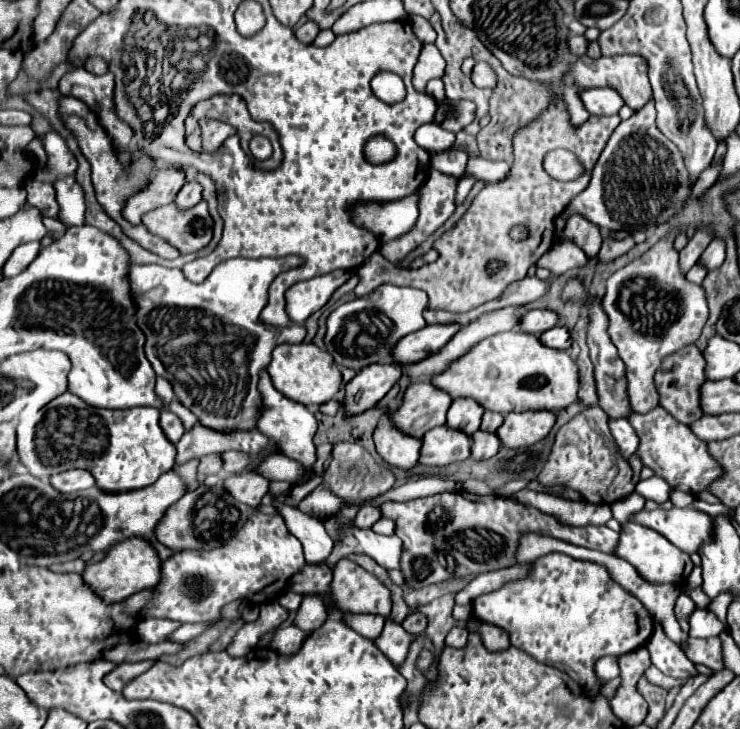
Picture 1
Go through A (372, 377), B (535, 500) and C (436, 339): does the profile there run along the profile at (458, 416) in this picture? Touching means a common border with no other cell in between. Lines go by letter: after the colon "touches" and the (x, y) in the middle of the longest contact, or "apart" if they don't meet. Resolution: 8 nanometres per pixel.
A: apart
B: apart
C: apart

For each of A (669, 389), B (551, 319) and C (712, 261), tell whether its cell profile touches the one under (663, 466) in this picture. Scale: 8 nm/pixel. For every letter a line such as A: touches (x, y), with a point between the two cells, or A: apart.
A: touches (673, 416)
B: apart
C: apart

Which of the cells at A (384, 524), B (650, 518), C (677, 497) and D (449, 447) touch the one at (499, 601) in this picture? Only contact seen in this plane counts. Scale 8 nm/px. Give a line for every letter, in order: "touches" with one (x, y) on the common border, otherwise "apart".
A: apart
B: apart
C: apart
D: apart

